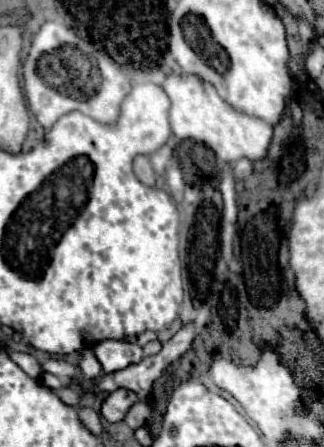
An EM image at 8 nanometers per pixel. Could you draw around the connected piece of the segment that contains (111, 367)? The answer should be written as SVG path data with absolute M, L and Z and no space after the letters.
M105 339L105 341L95 343L91 347L91 351L97 357L97 361L101 363L103 371L107 371L107 373L121 371L121 369L125 369L133 363L139 363L143 359L143 349L129 341Z

